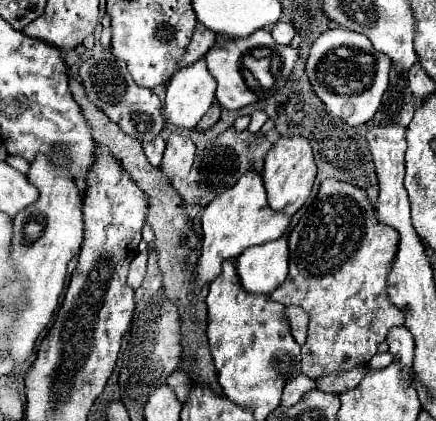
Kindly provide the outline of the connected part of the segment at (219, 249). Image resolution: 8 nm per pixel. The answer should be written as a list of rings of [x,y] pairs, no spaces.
[[[247,171],[233,187],[219,193],[205,209],[201,217],[203,239],[201,239],[201,257],[195,265],[193,273],[193,287],[201,289],[203,285],[211,283],[219,275],[219,267],[225,259],[235,259],[247,247],[269,243],[279,239],[291,217],[285,213],[277,213],[267,205],[267,193],[263,187],[263,179],[255,171]]]

